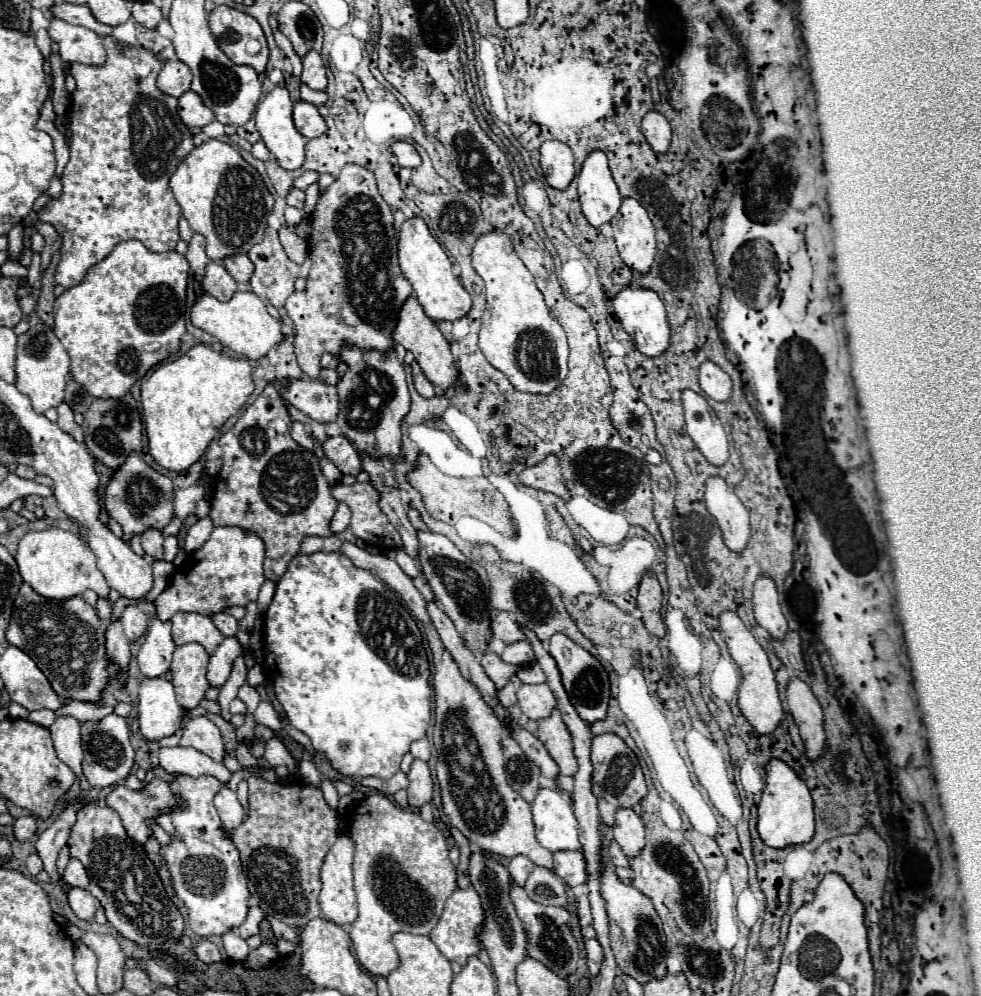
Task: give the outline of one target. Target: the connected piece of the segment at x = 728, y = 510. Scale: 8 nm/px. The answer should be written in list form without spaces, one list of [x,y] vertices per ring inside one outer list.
[[[710,477],[706,481],[706,493],[704,493],[706,509],[716,519],[722,539],[726,547],[734,553],[742,553],[750,543],[750,523],[748,523],[748,511],[736,497],[734,489],[730,489],[724,479]]]

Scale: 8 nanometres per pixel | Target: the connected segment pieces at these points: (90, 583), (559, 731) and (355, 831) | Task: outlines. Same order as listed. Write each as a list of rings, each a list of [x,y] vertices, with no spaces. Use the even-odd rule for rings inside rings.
[[[46,529],[30,531],[20,539],[16,563],[22,579],[46,599],[70,599],[82,595],[86,589],[96,591],[100,597],[108,597],[110,587],[106,585],[104,575],[96,567],[96,557],[88,545],[84,545],[74,533],[64,529]]]
[[[554,709],[550,717],[538,721],[538,739],[546,745],[550,757],[560,767],[560,775],[576,775],[578,761],[574,759],[574,745],[570,743],[570,731],[566,731],[558,709]]]
[[[370,793],[364,801],[360,801],[354,809],[352,809],[352,815],[350,815],[352,823],[350,823],[350,837],[352,841],[356,843],[356,851],[354,851],[354,887],[356,887],[356,897],[358,897],[358,919],[352,923],[350,927],[350,939],[352,939],[352,945],[354,945],[354,951],[356,951],[356,957],[358,957],[358,963],[374,977],[388,977],[390,971],[394,971],[394,967],[398,967],[400,959],[398,959],[398,953],[392,945],[392,935],[394,933],[412,933],[412,935],[428,935],[434,925],[438,923],[438,917],[442,913],[442,907],[444,907],[444,901],[452,895],[452,891],[456,889],[456,867],[450,863],[448,859],[448,843],[444,839],[444,835],[432,825],[432,823],[426,823],[420,819],[418,813],[412,813],[412,811],[402,811],[400,807],[396,807],[388,797],[384,795],[376,795],[376,793]]]

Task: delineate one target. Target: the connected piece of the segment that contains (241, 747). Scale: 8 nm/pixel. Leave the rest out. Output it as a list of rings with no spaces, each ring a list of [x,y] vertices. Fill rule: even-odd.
[[[239,743],[235,750],[236,759],[245,767],[259,767],[259,760],[253,757],[244,743]]]

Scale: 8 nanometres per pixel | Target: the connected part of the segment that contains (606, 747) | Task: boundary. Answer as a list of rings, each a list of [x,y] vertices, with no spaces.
[[[612,733],[598,735],[592,739],[592,765],[594,765],[594,775],[592,775],[592,791],[594,797],[598,799],[598,809],[600,809],[600,819],[604,825],[614,827],[614,815],[618,807],[634,807],[638,801],[646,797],[646,783],[644,775],[640,769],[640,763],[636,755],[626,747],[626,743]]]

